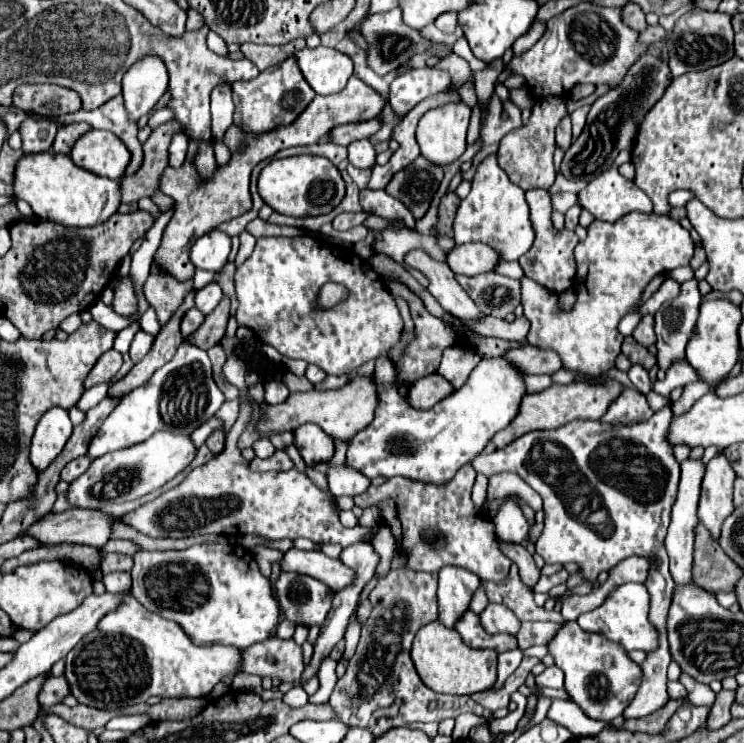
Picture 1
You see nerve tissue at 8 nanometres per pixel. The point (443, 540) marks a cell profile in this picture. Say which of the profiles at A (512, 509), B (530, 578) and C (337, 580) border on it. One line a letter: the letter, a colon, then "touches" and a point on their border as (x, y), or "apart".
A: touches (494, 532)
B: touches (505, 553)
C: apart

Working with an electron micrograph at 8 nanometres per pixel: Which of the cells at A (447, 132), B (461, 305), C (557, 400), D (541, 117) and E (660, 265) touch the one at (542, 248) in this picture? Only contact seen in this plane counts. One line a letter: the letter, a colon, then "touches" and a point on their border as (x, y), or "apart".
A: apart
B: apart
C: apart
D: touches (536, 189)
E: touches (541, 285)

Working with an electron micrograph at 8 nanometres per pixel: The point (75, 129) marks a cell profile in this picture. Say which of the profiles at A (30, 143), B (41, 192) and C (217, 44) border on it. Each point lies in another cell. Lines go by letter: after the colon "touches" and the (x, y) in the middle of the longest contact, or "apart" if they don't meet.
A: touches (54, 138)
B: touches (59, 153)
C: apart

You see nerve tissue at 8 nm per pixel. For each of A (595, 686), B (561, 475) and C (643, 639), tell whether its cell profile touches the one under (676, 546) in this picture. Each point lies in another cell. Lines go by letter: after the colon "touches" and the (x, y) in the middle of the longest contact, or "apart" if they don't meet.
A: apart
B: touches (669, 525)
C: apart

